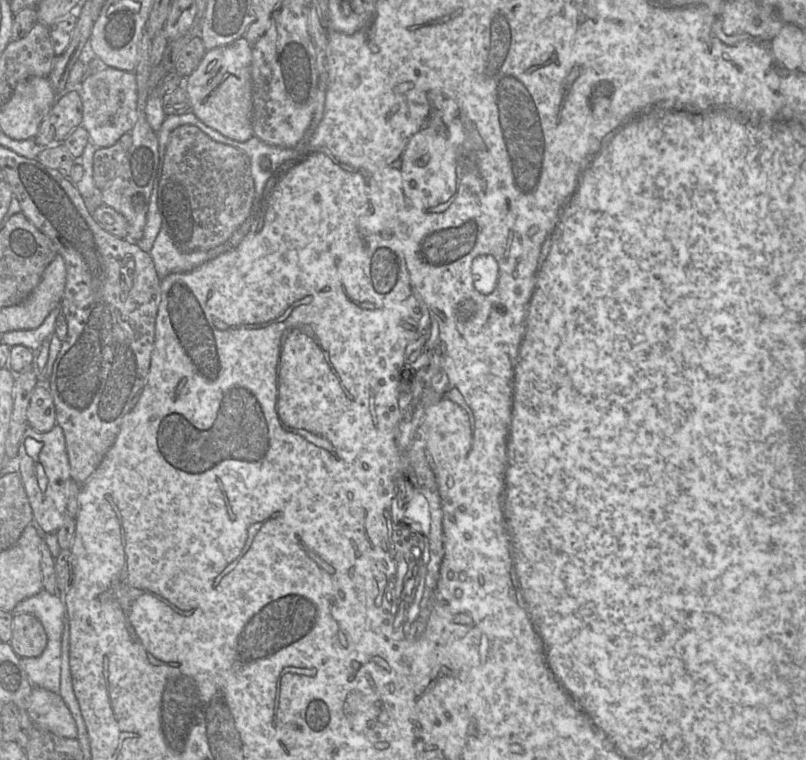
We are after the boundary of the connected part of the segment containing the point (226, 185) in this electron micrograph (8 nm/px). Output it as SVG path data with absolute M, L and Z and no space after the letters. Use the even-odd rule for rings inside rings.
M194 125L177 127L172 131L167 144L162 179L158 190L158 208L161 215L161 227L166 229L172 243L181 253L190 254L195 251L207 251L220 246L232 236L236 229L245 222L247 218L259 213L261 209L261 203L255 199L255 186L249 156L240 149L214 141Z

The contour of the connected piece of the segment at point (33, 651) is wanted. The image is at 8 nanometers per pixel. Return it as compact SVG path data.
M16 614L12 619L12 637L9 643L18 657L38 657L47 645L47 634L33 614Z

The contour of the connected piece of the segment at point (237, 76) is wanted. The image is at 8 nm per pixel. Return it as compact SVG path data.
M245 37L206 52L183 86L191 102L191 111L208 127L238 142L254 136L252 127L252 49Z

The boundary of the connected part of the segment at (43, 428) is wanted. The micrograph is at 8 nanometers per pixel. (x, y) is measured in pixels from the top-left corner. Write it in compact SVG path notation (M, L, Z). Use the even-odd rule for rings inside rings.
M37 384L27 409L29 427L38 432L49 432L56 425L56 411L49 385Z

